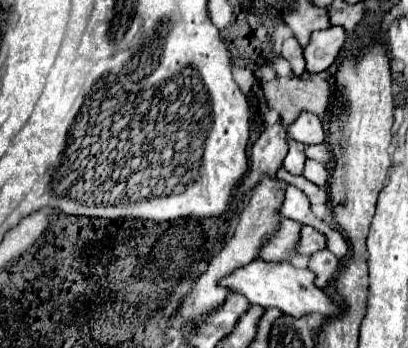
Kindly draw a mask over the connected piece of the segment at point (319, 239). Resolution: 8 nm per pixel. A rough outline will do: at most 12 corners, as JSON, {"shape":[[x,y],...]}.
{"shape":[[304,226],[298,254],[314,254],[326,248],[326,236]]}

